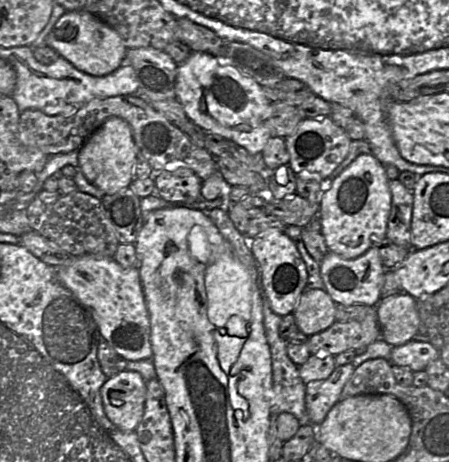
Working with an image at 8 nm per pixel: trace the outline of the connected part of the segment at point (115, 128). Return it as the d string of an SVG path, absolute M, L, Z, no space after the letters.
M110 117L93 132L78 150L79 167L84 176L105 194L115 194L129 188L134 180L134 165L138 154L130 125L119 117Z

